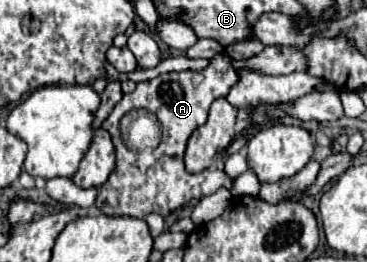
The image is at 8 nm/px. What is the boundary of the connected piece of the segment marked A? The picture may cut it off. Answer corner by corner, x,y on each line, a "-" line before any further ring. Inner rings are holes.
216,54
210,66
200,72
160,74
154,80
136,84
136,90
132,94
124,94
124,98
114,106
110,116
102,122
102,128
110,132
112,144
116,148
116,170
110,174
106,184
98,188
96,208
106,216
144,218
152,212
168,216
170,212
186,206
190,200
200,200
202,196
216,192
220,186
232,188
232,178
228,178
228,174
220,170
204,170
198,174
186,172
184,150
192,130
206,122
210,104
220,96
228,96
238,78
240,76
232,68
228,58
220,58
220,54
-
132,108
146,108
154,112
162,124
162,142
152,152
132,152
120,140
118,122

